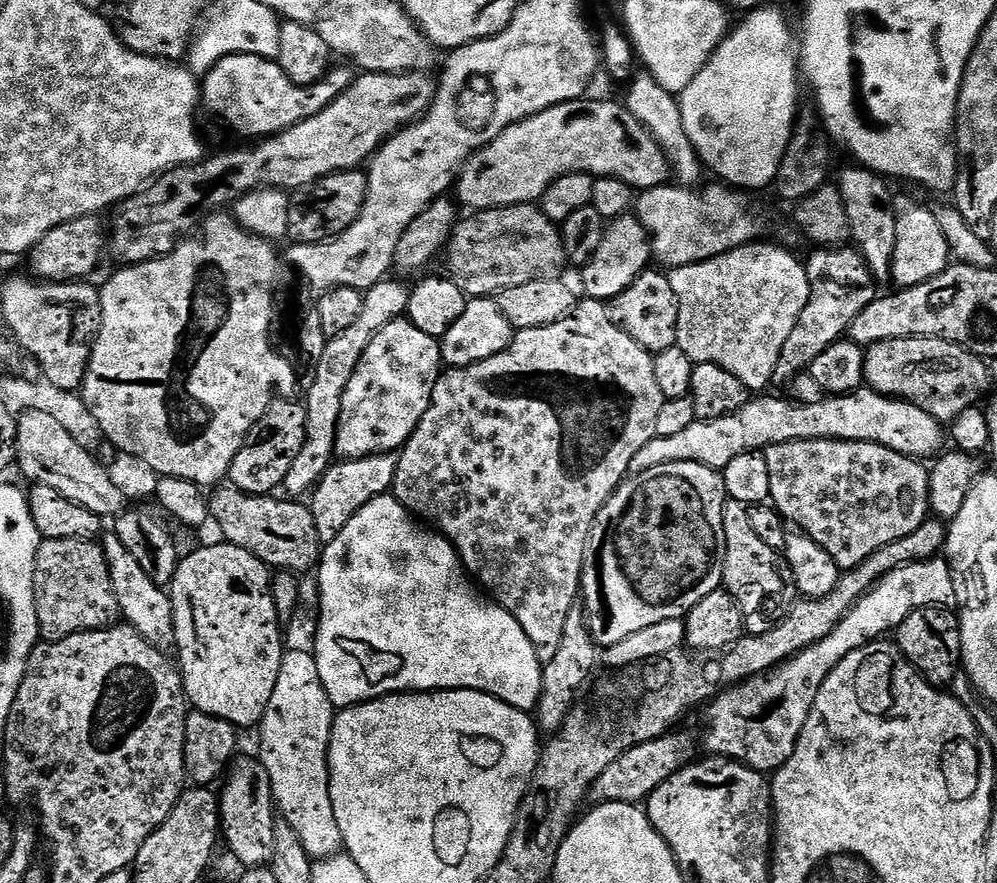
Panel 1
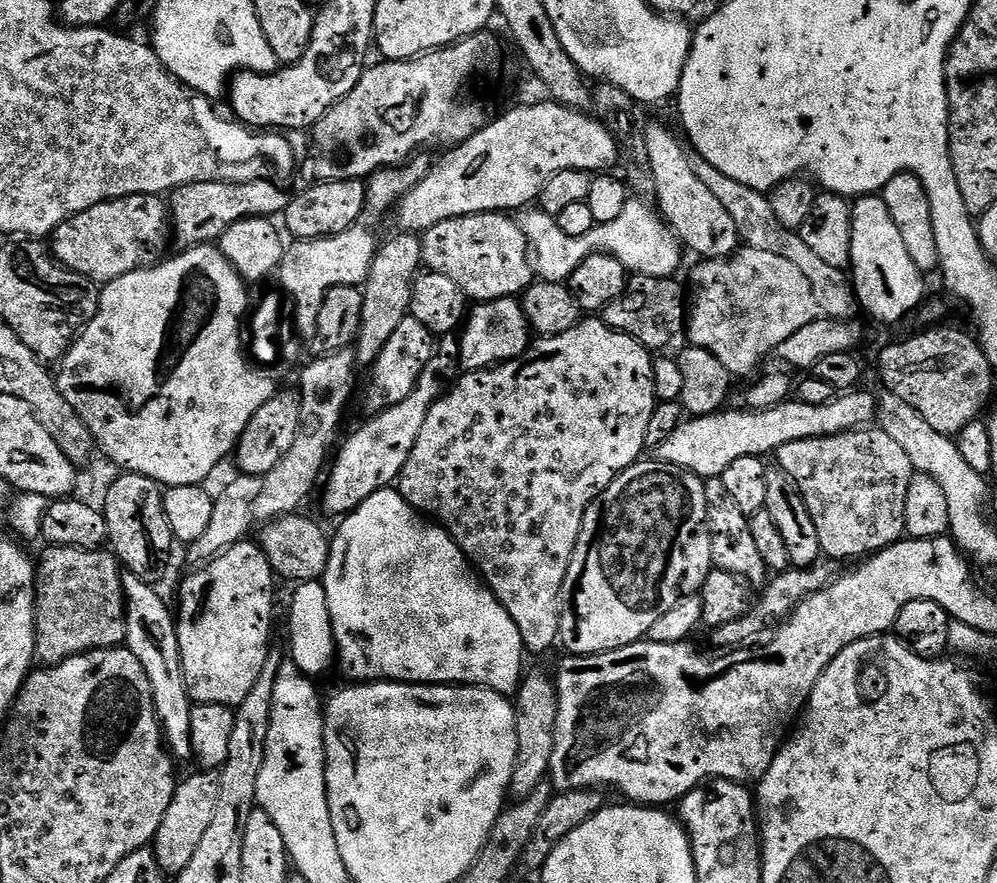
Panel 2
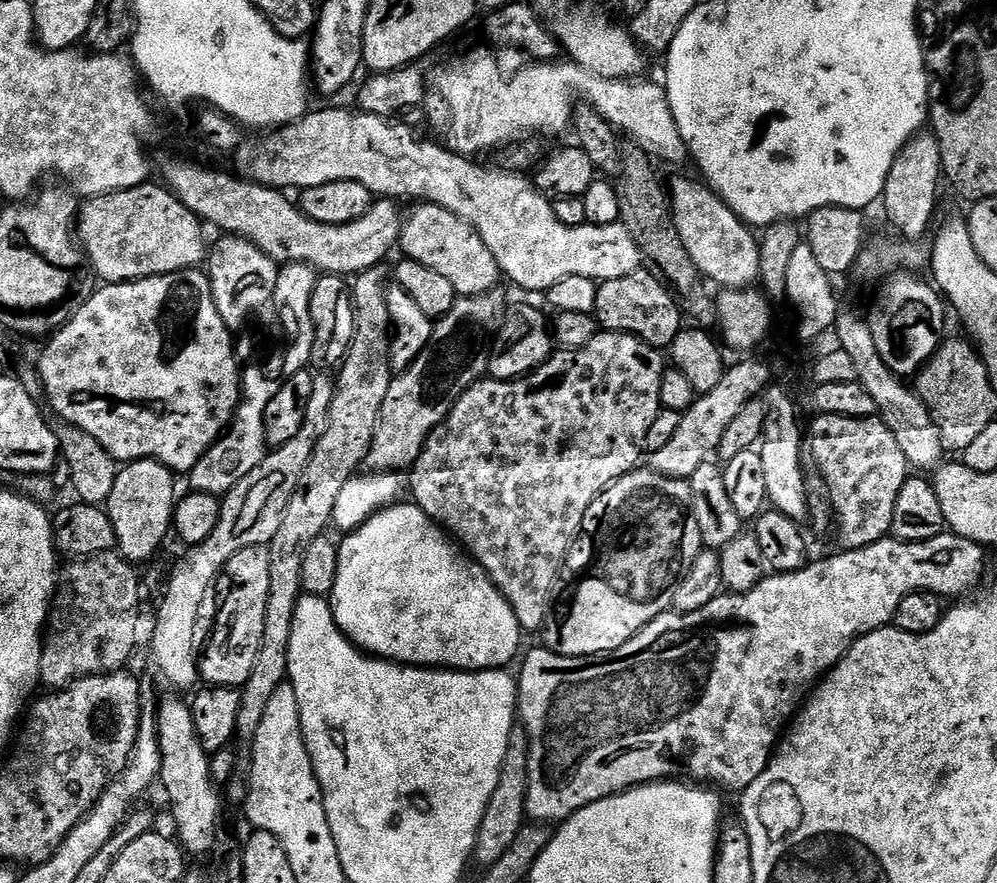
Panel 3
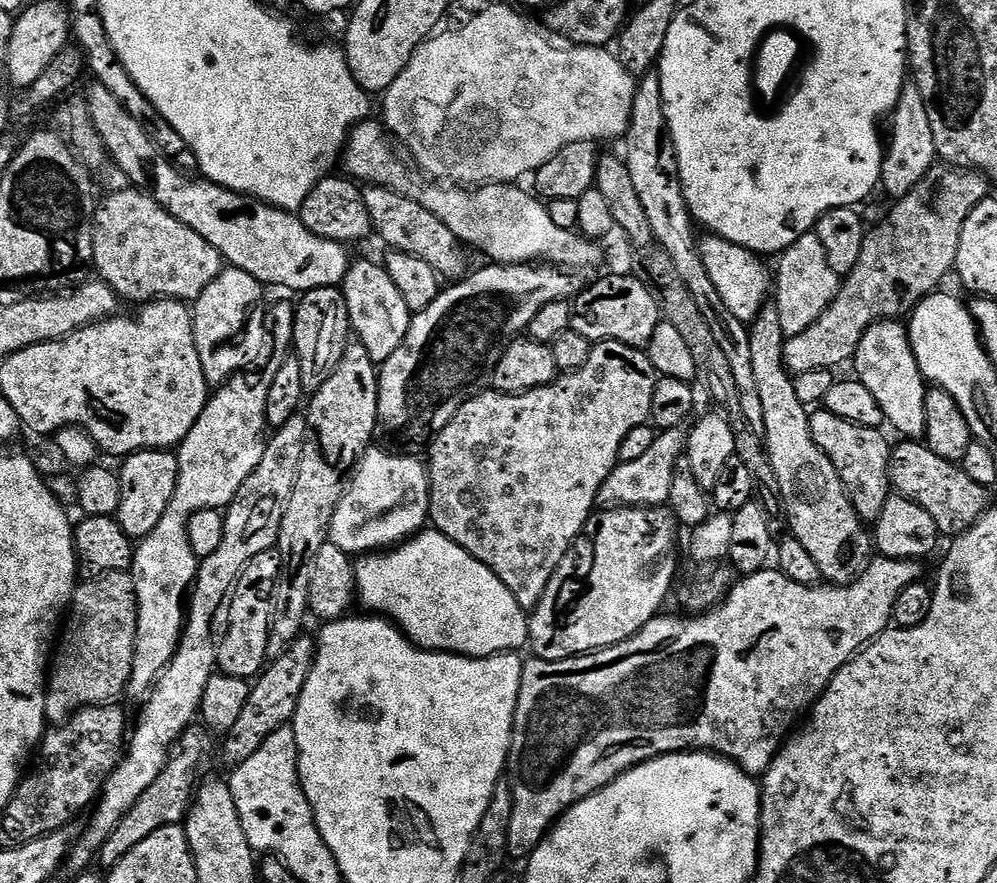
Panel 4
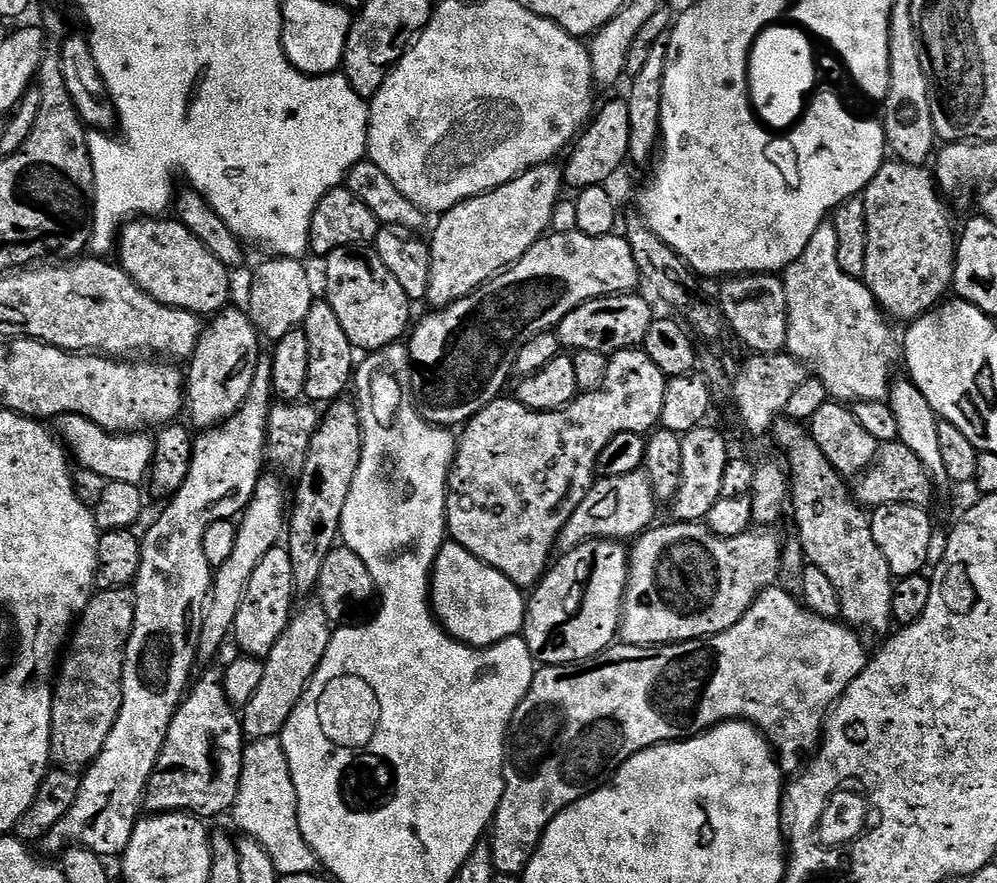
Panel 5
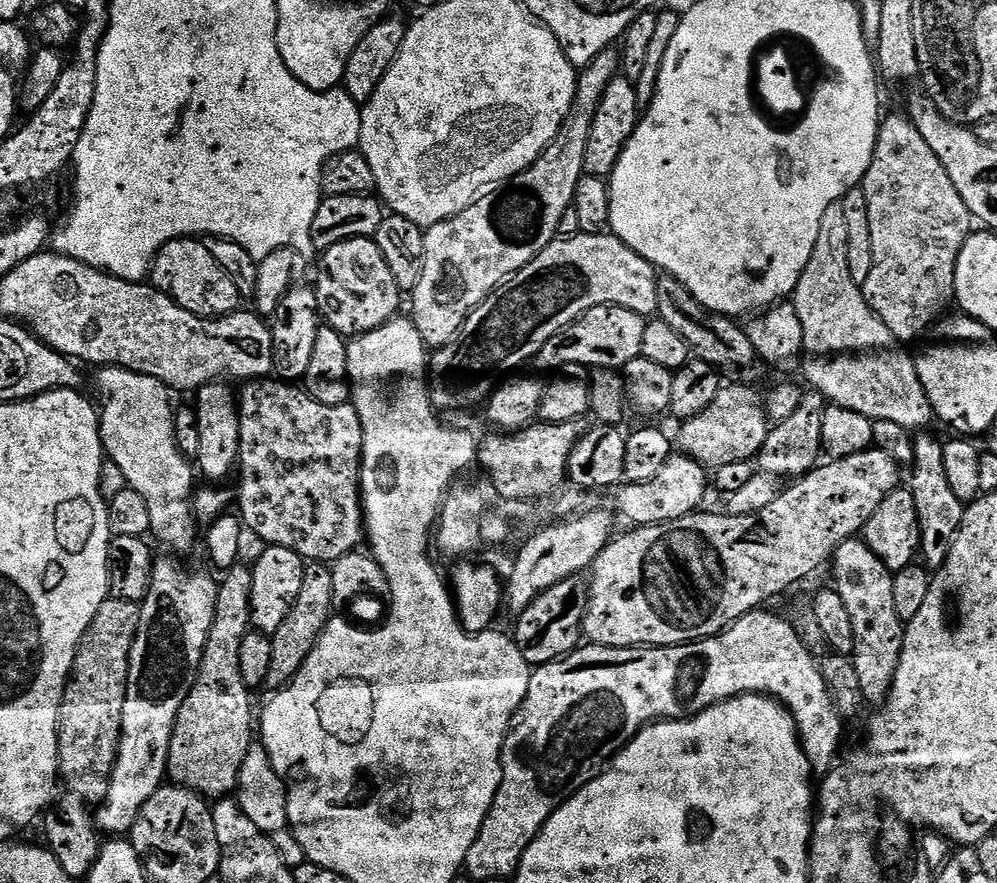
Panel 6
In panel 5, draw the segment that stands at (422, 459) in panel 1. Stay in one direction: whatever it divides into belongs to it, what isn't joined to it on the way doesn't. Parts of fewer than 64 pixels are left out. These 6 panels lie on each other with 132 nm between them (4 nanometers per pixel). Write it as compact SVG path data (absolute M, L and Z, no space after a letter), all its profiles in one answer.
M627 348L621 352L613 352L608 356L608 365L606 366L606 376L600 386L589 392L580 392L575 396L565 408L559 408L558 410L550 410L549 412L535 412L530 410L526 406L522 406L514 398L497 398L494 402L490 402L484 407L478 414L474 414L468 419L468 423L463 425L462 431L459 433L456 442L456 456L452 459L452 468L448 472L448 497L444 503L444 519L446 521L446 532L449 532L451 543L461 544L466 550L470 550L470 554L474 554L474 558L478 558L482 562L486 562L486 566L494 566L494 570L498 570L502 574L506 574L506 578L510 578L510 582L514 582L519 586L521 590L531 590L544 579L545 572L549 571L550 561L553 559L552 551L557 551L558 541L560 534L566 522L570 522L570 514L574 514L574 510L578 510L578 506L582 506L582 498L586 498L586 494L591 490L594 481L597 479L596 475L596 463L598 462L598 454L606 448L606 442L610 442L610 438L614 438L614 434L622 434L623 432L639 432L641 434L648 434L653 431L660 424L662 418L662 398L666 398L666 386L668 385L669 377L662 374L662 370L658 370L658 366L654 366L654 362L650 362L650 358L640 348Z

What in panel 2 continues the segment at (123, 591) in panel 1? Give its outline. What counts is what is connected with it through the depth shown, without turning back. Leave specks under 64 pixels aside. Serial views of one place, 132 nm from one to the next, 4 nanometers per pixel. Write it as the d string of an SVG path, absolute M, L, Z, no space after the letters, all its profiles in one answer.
M124 572L124 609L126 610L126 646L142 662L150 678L154 694L154 710L160 719L160 730L164 733L164 742L177 761L192 760L192 742L190 740L190 714L192 699L186 690L186 678L182 670L182 654L176 633L174 612L155 592L147 580L138 578L133 572Z

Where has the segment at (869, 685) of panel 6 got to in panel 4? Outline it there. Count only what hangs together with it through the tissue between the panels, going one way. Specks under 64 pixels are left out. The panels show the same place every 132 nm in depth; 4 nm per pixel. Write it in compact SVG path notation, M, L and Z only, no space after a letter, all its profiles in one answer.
M775 303L765 304L748 333L754 382L758 386L758 398L762 398L762 435L778 482L782 512L788 515L787 531L802 542L829 585L853 584L874 558L874 536L869 529L868 532L864 529L867 528L865 521L854 510L842 486L842 478L838 478L838 470L834 470L834 462L822 454L818 442L814 442L810 434L809 405L799 401L794 391L793 373L784 365L786 337Z

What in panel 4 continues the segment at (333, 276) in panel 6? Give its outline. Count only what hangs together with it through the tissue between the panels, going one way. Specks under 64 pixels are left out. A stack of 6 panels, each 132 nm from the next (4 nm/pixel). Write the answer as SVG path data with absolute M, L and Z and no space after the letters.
M360 260L351 265L342 285L348 307L348 322L355 339L370 354L370 358L382 362L402 346L412 325L413 312L406 306L398 286L390 279L387 267L372 260Z

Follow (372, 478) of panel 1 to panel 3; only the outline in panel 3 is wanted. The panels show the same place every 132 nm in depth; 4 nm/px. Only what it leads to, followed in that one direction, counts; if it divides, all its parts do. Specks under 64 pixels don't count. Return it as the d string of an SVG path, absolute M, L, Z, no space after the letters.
M499 291L487 292L485 296L461 296L455 306L445 316L439 317L431 329L428 345L414 358L412 365L406 371L393 375L390 390L386 390L386 398L382 402L380 417L374 430L372 444L363 462L363 467L369 473L394 472L397 474L411 469L416 459L422 454L428 435L448 417L450 410L462 398L464 391L476 383L487 373L488 353L500 327L504 325L506 303L499 296Z

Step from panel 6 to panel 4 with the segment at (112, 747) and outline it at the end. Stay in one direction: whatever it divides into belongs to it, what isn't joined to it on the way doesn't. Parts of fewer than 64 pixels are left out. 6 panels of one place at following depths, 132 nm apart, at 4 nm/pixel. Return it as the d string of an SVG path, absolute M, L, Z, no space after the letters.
M131 571L107 572L101 576L95 576L92 580L84 580L77 587L76 593L72 595L62 639L59 641L58 651L50 661L45 721L49 725L59 726L65 724L74 713L80 712L83 708L97 708L100 704L119 701L119 696L125 695L128 679L132 673L137 634L138 598Z

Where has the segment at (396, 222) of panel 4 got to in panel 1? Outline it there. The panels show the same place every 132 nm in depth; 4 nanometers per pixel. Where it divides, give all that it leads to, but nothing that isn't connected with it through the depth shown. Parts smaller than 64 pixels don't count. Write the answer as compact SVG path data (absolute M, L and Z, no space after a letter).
M535 203L515 204L509 208L485 208L461 219L448 238L447 275L468 298L488 298L504 288L522 286L522 282L534 282L547 276L559 277L566 268L564 237L561 229Z

